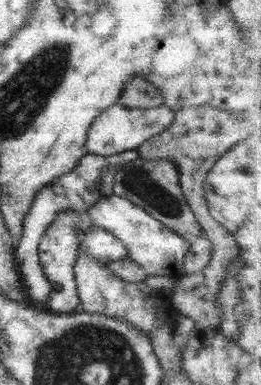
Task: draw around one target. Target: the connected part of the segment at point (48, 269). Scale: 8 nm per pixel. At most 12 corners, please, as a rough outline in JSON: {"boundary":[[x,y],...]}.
{"boundary":[[64,209],[38,246],[40,265],[54,283],[43,307],[79,312],[74,278],[78,216]]}

